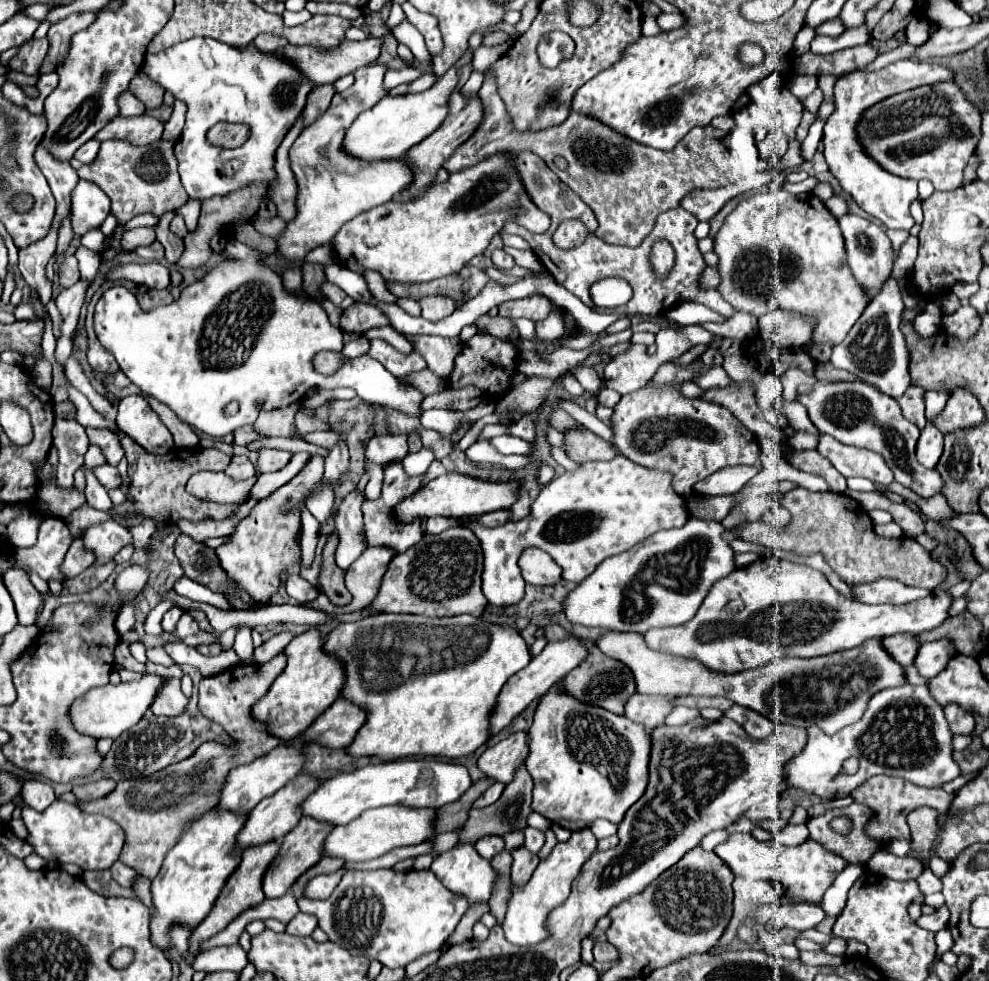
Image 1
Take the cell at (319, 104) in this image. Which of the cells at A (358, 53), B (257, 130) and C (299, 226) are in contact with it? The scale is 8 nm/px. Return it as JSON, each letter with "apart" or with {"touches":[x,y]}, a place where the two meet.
{"A":{"touches":[323,83]},"B":{"touches":[305,98]},"C":{"touches":[322,112]}}

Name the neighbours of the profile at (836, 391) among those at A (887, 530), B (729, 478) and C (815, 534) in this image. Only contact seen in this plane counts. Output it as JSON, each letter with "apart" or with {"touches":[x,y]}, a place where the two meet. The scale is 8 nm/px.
{"A":"apart","B":"apart","C":"apart"}

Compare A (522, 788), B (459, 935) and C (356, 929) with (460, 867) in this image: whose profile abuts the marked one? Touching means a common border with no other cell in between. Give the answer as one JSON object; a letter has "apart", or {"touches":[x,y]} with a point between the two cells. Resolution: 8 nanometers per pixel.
{"A":{"touches":[466,841]},"B":{"touches":[478,905]},"C":{"touches":[449,889]}}

